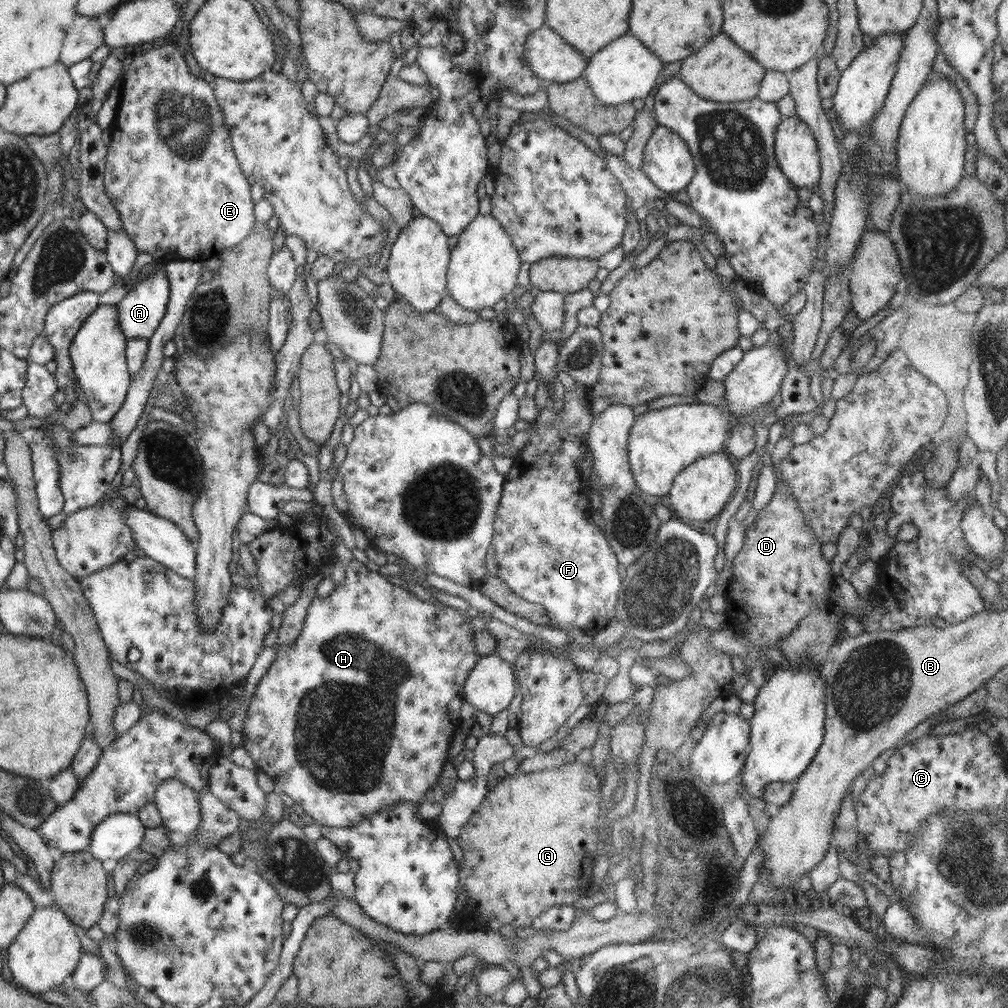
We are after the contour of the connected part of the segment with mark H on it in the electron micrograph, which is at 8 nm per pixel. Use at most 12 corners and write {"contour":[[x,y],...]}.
{"contour":[[355,558],[241,745],[313,822],[419,806],[479,660]]}

